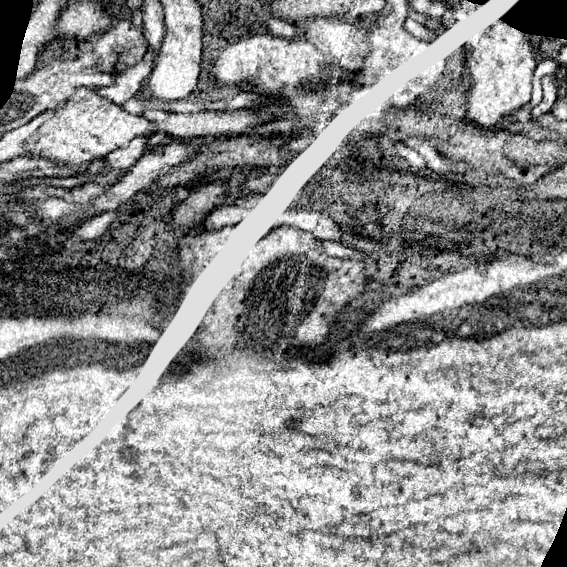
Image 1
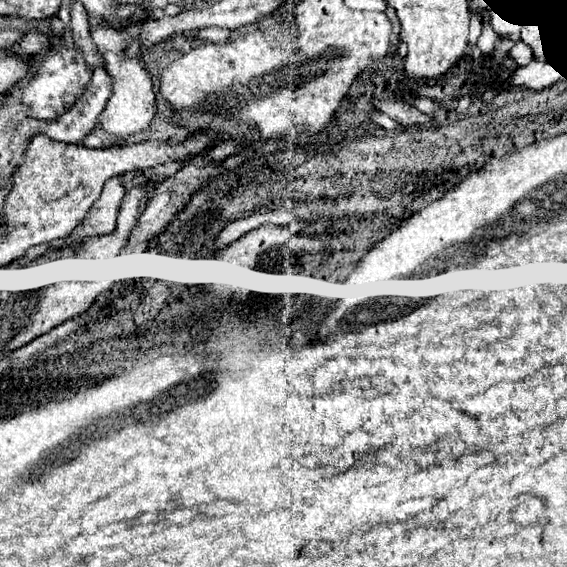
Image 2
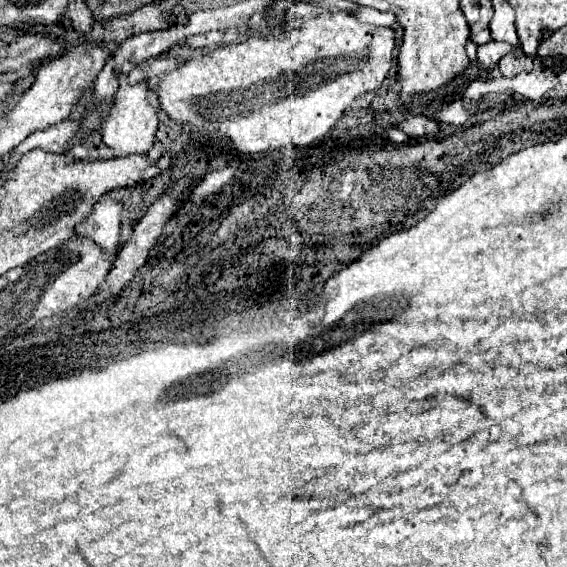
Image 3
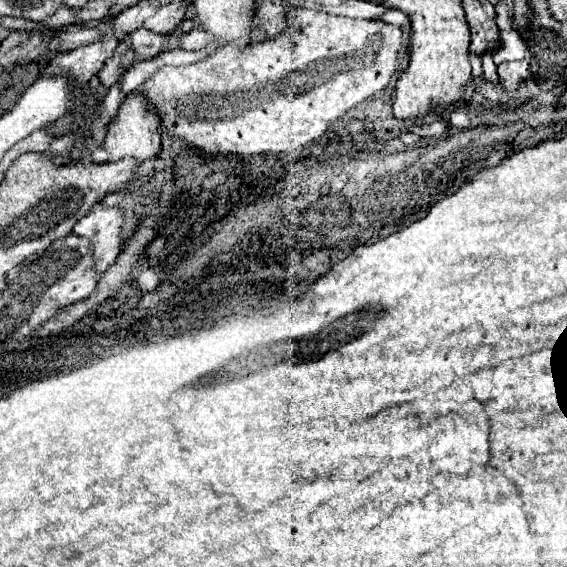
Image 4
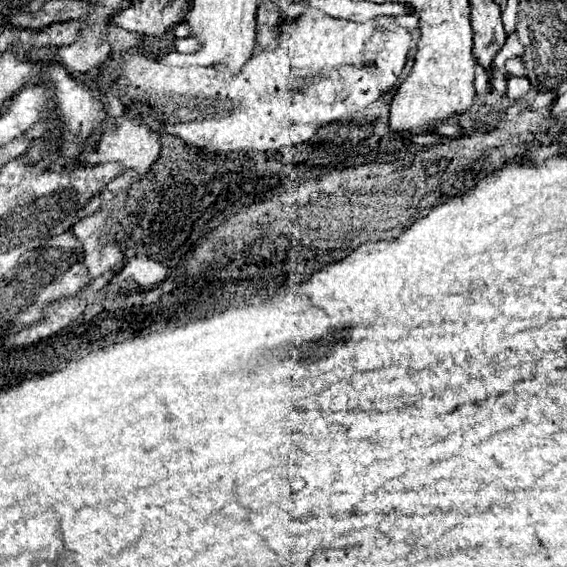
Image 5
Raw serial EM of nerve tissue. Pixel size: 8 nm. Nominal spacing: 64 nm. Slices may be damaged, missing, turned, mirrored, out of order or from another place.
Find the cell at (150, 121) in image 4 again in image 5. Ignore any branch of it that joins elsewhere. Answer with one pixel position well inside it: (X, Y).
(133, 147)

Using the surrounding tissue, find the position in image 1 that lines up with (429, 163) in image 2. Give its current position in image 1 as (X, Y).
(456, 223)

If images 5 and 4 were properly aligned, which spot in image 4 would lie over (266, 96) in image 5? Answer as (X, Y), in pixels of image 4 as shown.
(267, 94)

